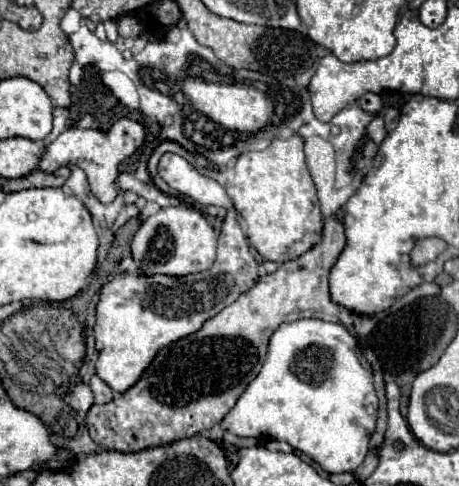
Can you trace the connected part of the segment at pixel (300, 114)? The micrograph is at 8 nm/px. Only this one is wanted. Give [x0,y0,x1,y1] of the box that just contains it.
[69,18,374,189]

